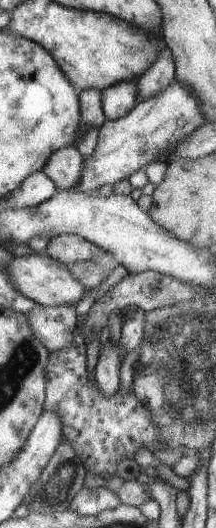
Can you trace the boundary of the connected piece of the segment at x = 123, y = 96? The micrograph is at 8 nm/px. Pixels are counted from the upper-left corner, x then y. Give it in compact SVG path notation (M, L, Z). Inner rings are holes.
M137 79L121 81L101 90L101 108L106 120L117 120L137 104Z

